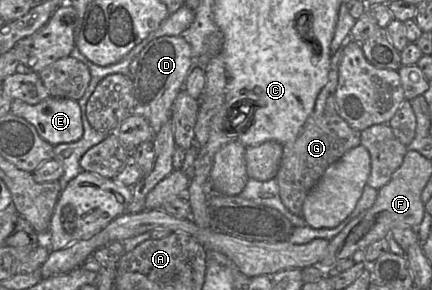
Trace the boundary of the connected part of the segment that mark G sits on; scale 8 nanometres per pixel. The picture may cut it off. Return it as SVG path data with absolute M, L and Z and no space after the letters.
M341 46L331 57L328 80L317 97L313 112L296 138L283 144L283 154L276 179L283 204L296 215L303 215L304 200L326 169L350 149L361 144L361 132L352 128L339 115L336 107L335 92L342 55L343 47Z

